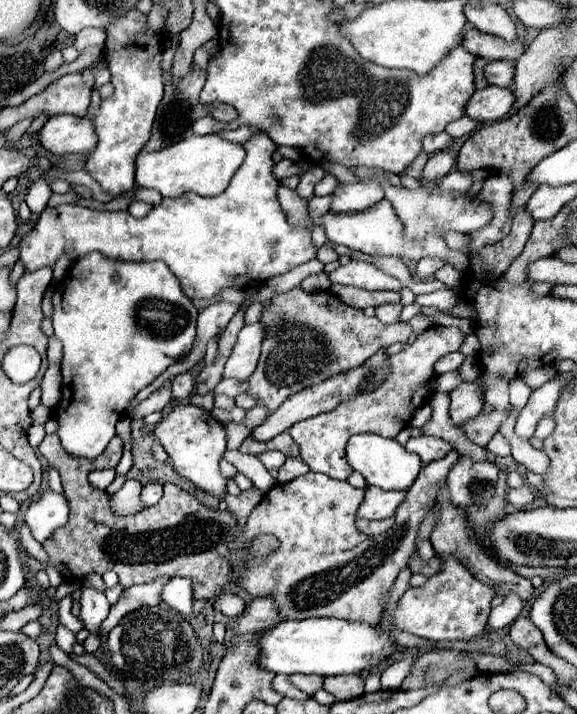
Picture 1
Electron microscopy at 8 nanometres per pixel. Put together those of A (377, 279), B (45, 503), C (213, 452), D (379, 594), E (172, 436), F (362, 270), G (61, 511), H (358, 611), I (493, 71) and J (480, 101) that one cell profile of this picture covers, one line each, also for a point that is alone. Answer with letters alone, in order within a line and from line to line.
A F
B G
C E
D H
I
J

